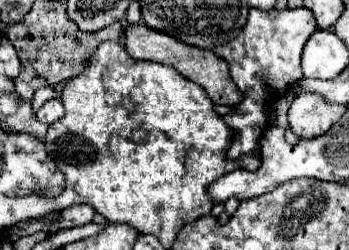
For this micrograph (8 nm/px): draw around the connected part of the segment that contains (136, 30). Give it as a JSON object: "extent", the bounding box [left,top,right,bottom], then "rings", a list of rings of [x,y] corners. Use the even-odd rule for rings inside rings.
{"extent":[126,25,238,105],"rings":[[[128,25],[128,29],[126,29],[126,51],[138,61],[154,61],[154,63],[174,67],[186,79],[202,85],[206,89],[208,97],[216,105],[222,105],[222,91],[238,91],[238,87],[234,85],[234,81],[230,77],[228,63],[224,59],[220,59],[216,53],[202,51],[196,47],[186,47],[186,43],[178,43],[178,39],[172,39],[170,35],[166,37],[158,31],[150,31],[146,25]]]}

